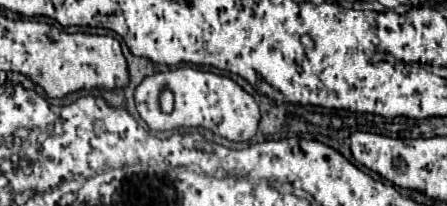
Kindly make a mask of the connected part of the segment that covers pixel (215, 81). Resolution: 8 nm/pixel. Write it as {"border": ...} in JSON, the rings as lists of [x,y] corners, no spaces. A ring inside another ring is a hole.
{"border":[[[180,66],[172,68],[168,72],[158,72],[154,76],[148,76],[142,80],[142,84],[136,88],[136,108],[140,118],[150,126],[154,132],[166,132],[172,128],[206,128],[212,130],[214,134],[232,140],[232,142],[246,142],[250,140],[260,122],[260,110],[256,100],[244,92],[234,80],[212,74],[212,72],[202,72],[190,66]],[[162,90],[170,90],[174,94],[174,110],[170,114],[164,114],[158,104],[158,96]]]}

